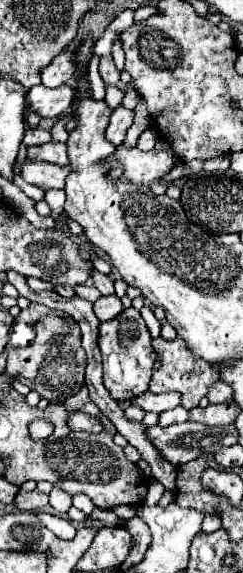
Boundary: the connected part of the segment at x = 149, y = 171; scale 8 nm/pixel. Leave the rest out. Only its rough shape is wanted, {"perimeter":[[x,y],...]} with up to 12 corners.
{"perimeter":[[120,145],[112,167],[132,183],[152,183],[176,163],[172,147],[144,153]]}

